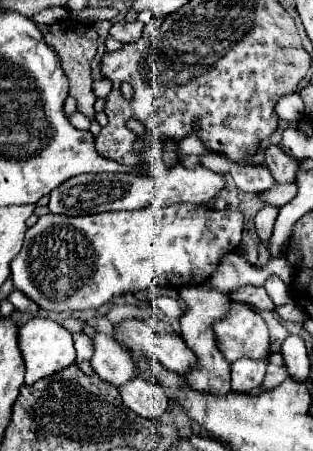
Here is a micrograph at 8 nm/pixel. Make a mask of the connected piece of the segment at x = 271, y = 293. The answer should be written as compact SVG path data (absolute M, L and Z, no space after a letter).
M270 277L264 283L264 289L268 297L274 301L274 305L286 305L290 301L290 289L280 277Z

